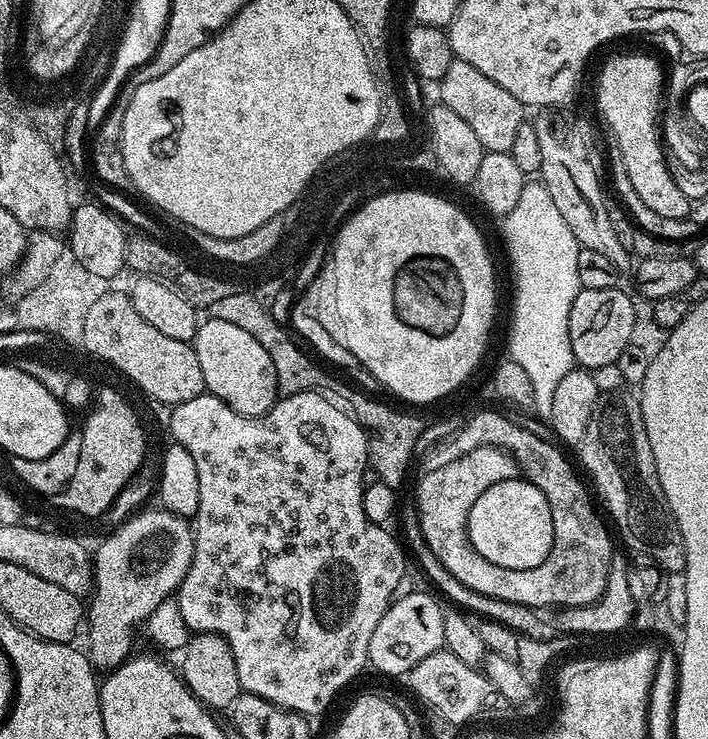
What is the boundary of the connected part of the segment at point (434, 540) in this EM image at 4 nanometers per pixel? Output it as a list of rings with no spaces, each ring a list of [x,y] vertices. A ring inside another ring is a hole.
[[[494,446],[478,447],[477,450],[464,454],[462,458],[451,460],[447,466],[425,471],[414,497],[414,503],[418,507],[419,528],[431,553],[458,582],[486,597],[488,592],[492,592],[494,572],[504,572],[504,566],[487,561],[474,549],[469,540],[469,514],[475,502],[478,502],[478,498],[490,486],[508,480],[508,468],[504,468],[504,460],[509,460],[510,457],[511,453]]]

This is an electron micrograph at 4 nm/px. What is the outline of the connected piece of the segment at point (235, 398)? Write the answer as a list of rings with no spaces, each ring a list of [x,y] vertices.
[[[205,319],[196,329],[194,347],[198,366],[202,366],[204,387],[211,395],[224,400],[238,414],[261,416],[271,410],[278,399],[274,362],[251,334],[231,322]]]

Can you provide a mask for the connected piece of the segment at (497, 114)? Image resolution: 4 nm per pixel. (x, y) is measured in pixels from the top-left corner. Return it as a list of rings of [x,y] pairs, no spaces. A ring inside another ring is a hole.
[[[455,58],[450,62],[450,70],[439,80],[439,103],[445,104],[454,114],[459,114],[474,129],[478,142],[482,142],[485,152],[511,152],[514,138],[518,135],[518,126],[526,123],[525,105],[510,94],[510,90],[502,90],[498,82],[490,82],[482,70],[474,70],[470,62],[462,62]]]

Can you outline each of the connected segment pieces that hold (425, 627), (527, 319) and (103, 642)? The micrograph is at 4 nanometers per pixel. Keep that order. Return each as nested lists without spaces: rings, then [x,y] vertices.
[[[428,591],[429,593],[406,592],[399,598],[393,599],[392,603],[389,604],[386,614],[382,614],[382,622],[378,622],[378,626],[374,626],[374,635],[370,638],[368,664],[371,667],[376,667],[384,676],[403,677],[414,666],[418,666],[418,662],[422,662],[422,658],[430,658],[430,654],[434,654],[444,648],[442,618],[444,617],[445,609],[443,607],[440,608],[439,602],[441,603],[441,601],[431,591]]]
[[[543,182],[525,183],[521,196],[518,197],[514,210],[503,217],[504,244],[508,247],[508,256],[512,259],[512,272],[516,275],[516,305],[512,308],[512,333],[508,336],[510,358],[526,370],[530,382],[534,385],[534,408],[544,418],[550,417],[550,402],[554,398],[554,390],[562,377],[570,374],[576,364],[574,350],[570,350],[570,306],[574,306],[574,298],[579,294],[581,286],[578,282],[578,254],[581,246],[574,238],[570,226],[566,226],[566,218],[562,218],[562,210],[550,198],[550,190]]]
[[[163,506],[155,507],[141,510],[125,520],[119,528],[109,531],[105,535],[108,537],[94,548],[90,593],[92,605],[88,604],[86,608],[86,628],[88,624],[86,655],[92,661],[92,667],[97,670],[117,668],[133,655],[132,639],[136,636],[136,627],[139,629],[145,621],[148,621],[162,602],[175,597],[180,591],[180,583],[186,578],[186,570],[190,570],[196,542],[193,525],[185,517],[174,514]]]

